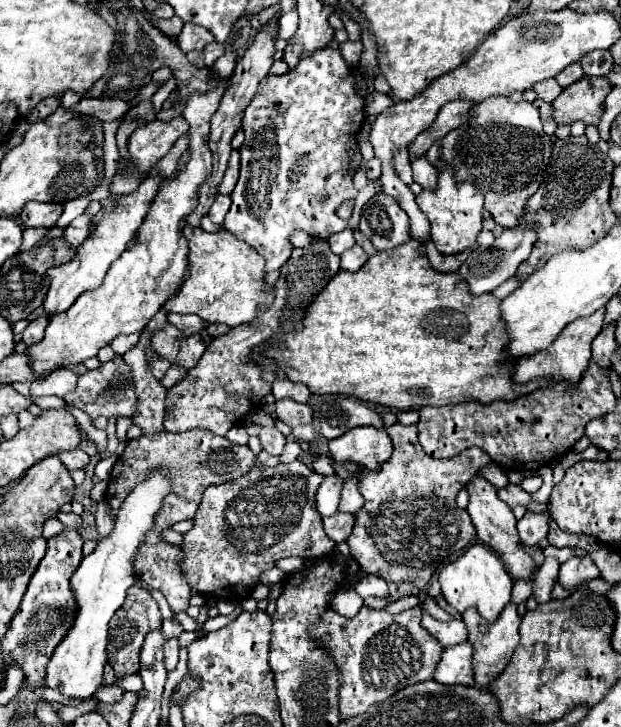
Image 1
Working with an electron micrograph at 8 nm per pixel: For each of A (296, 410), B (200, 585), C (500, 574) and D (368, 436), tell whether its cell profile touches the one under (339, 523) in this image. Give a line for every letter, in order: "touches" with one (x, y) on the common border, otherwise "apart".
A: apart
B: touches (325, 531)
C: apart
D: apart

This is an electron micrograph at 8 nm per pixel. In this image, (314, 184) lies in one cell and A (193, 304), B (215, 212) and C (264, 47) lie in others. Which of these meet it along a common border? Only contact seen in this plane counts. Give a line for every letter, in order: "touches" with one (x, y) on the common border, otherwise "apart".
A: touches (247, 244)
B: touches (228, 210)
C: touches (251, 100)

